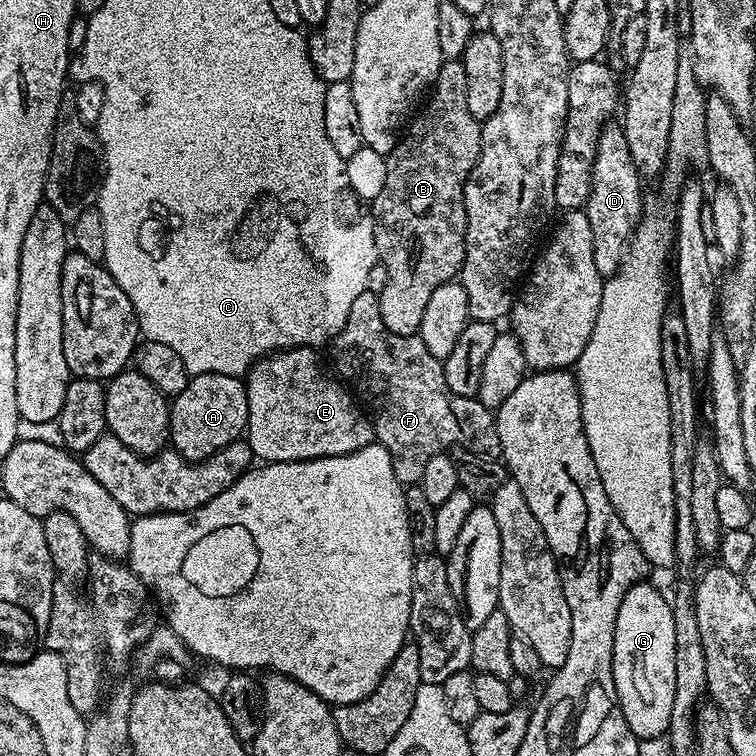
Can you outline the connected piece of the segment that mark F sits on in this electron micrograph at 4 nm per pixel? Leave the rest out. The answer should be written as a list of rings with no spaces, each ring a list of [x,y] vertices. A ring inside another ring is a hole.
[[[365,290],[354,298],[346,322],[330,341],[331,348],[339,379],[370,413],[375,439],[388,450],[400,484],[419,485],[426,462],[459,444],[469,450],[479,450],[489,458],[500,456],[493,409],[482,407],[476,398],[452,405],[454,397],[446,386],[442,361],[426,350],[419,335],[403,336],[386,330],[375,291]]]

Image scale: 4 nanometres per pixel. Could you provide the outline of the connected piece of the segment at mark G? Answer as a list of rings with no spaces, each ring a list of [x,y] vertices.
[[[647,582],[632,585],[618,606],[612,677],[620,712],[637,740],[664,736],[670,726],[670,710],[674,710],[674,614],[669,597]]]

